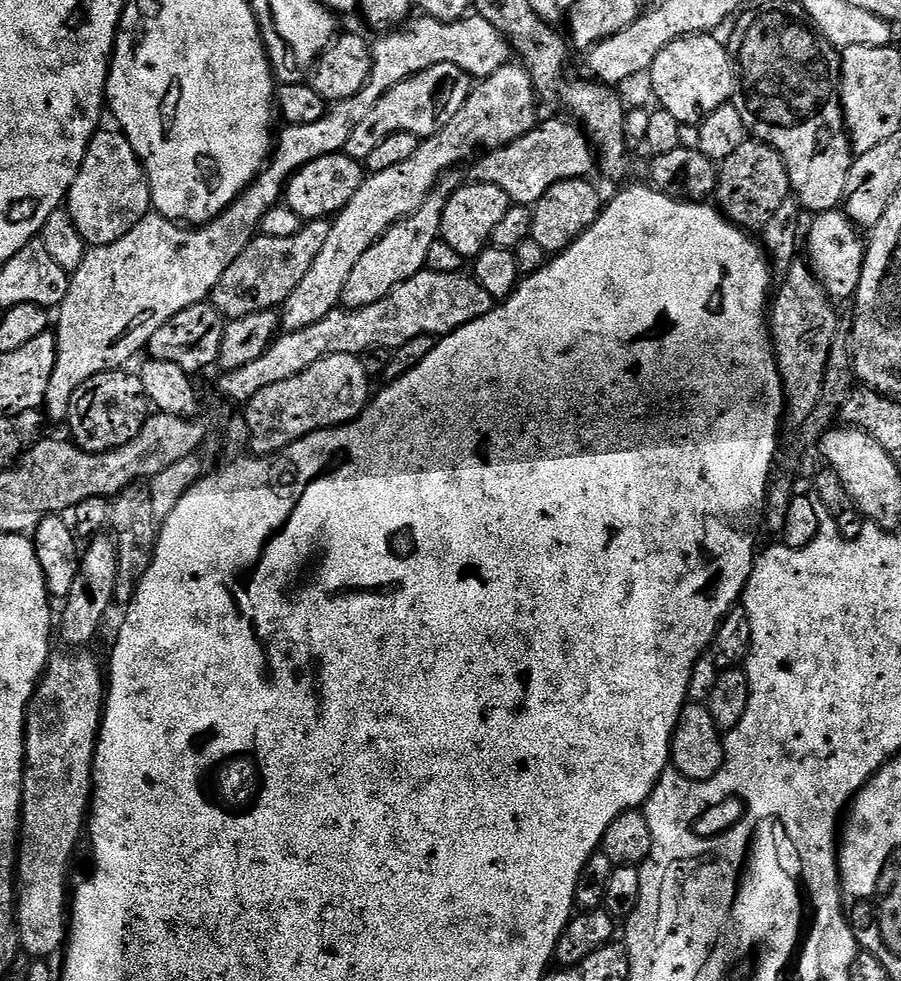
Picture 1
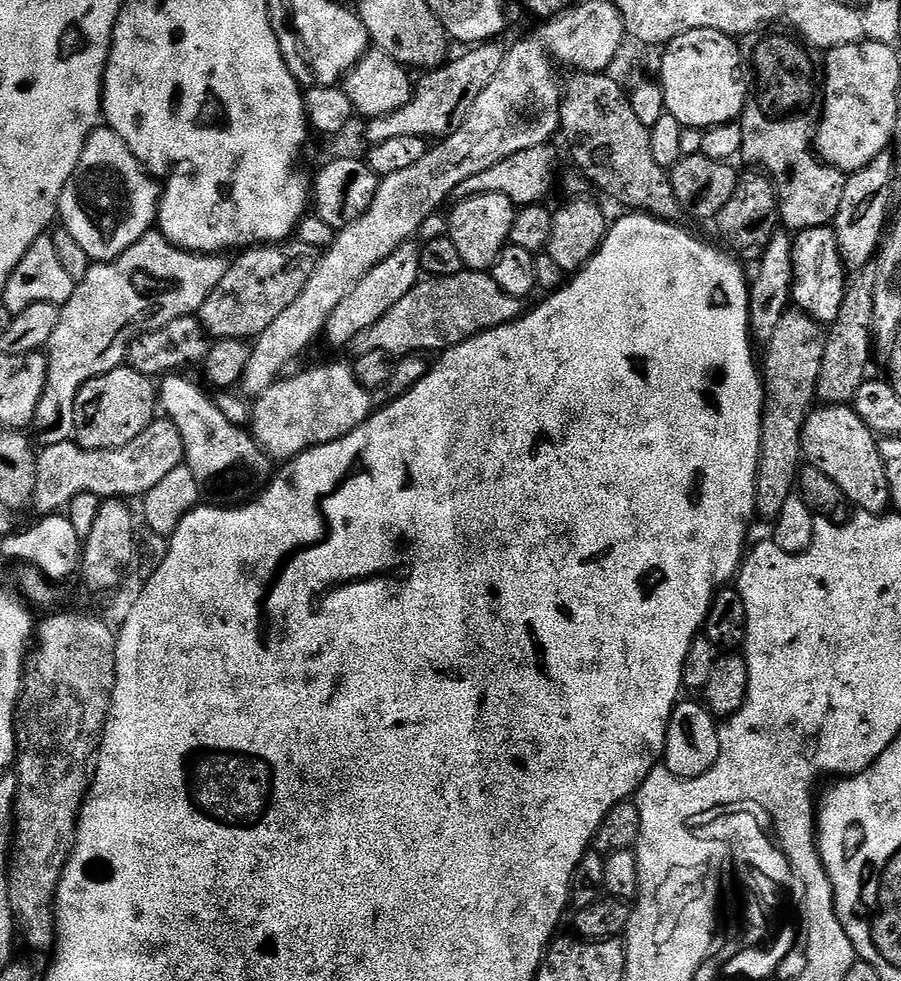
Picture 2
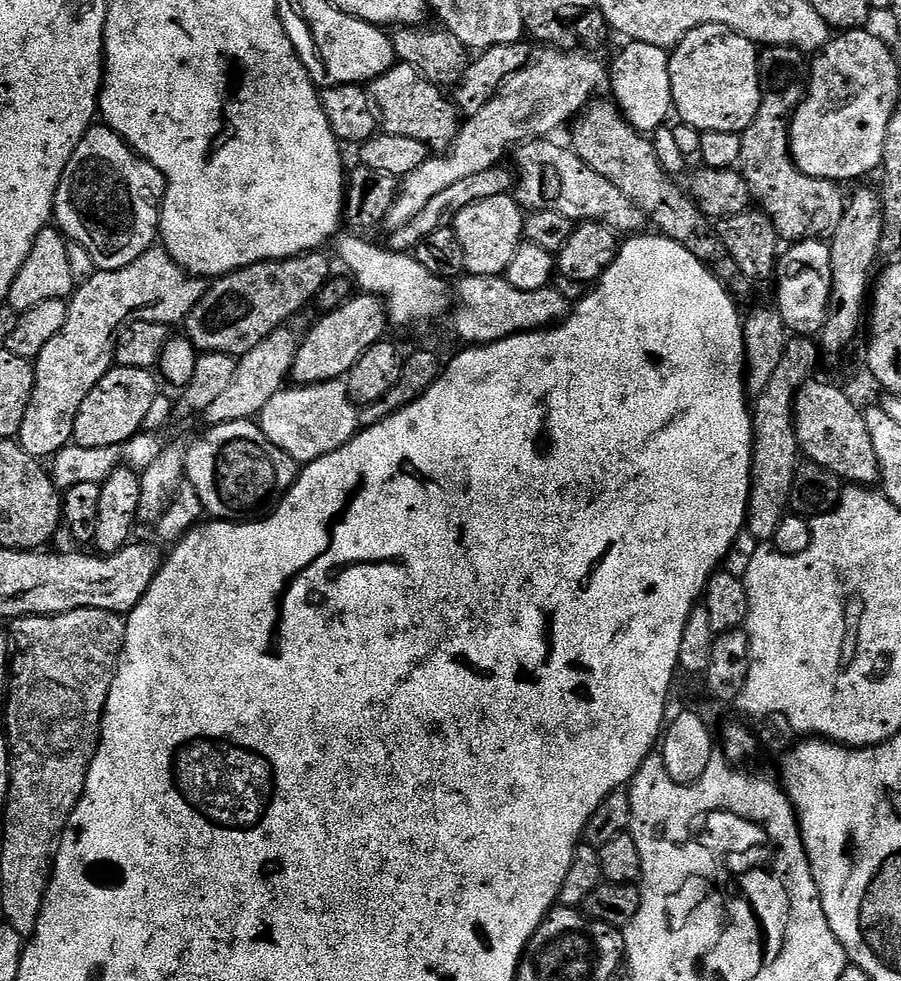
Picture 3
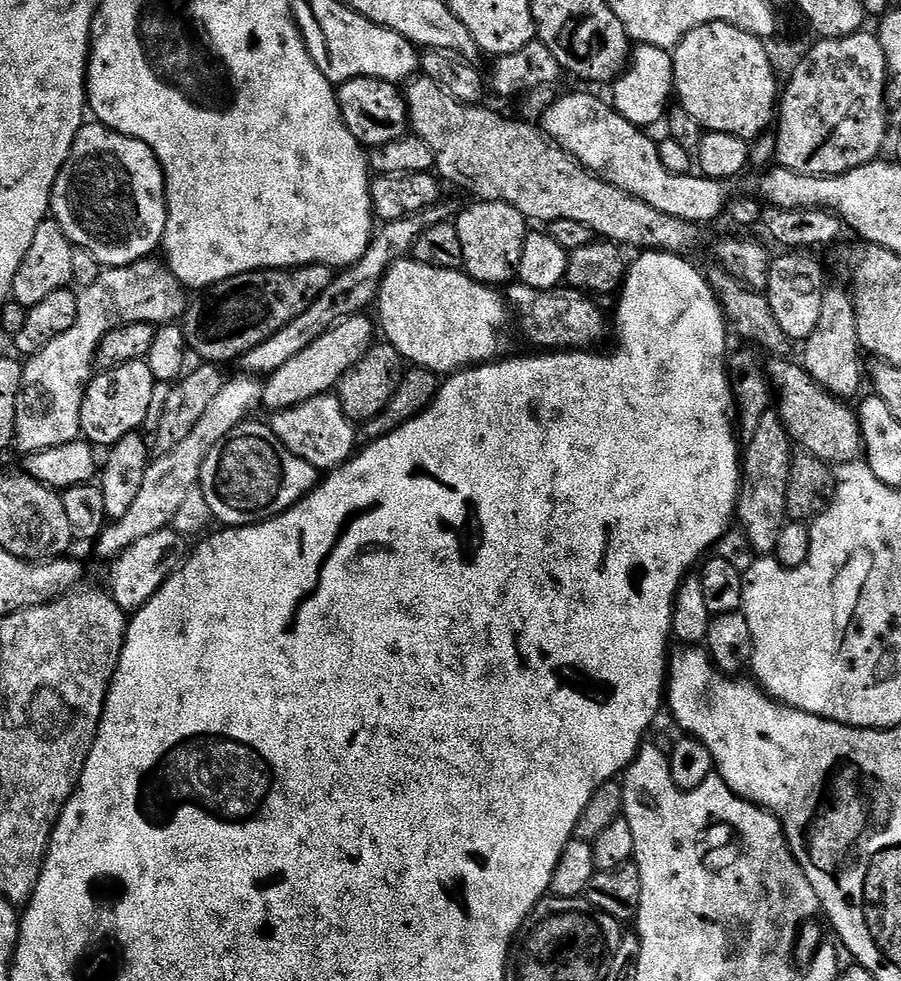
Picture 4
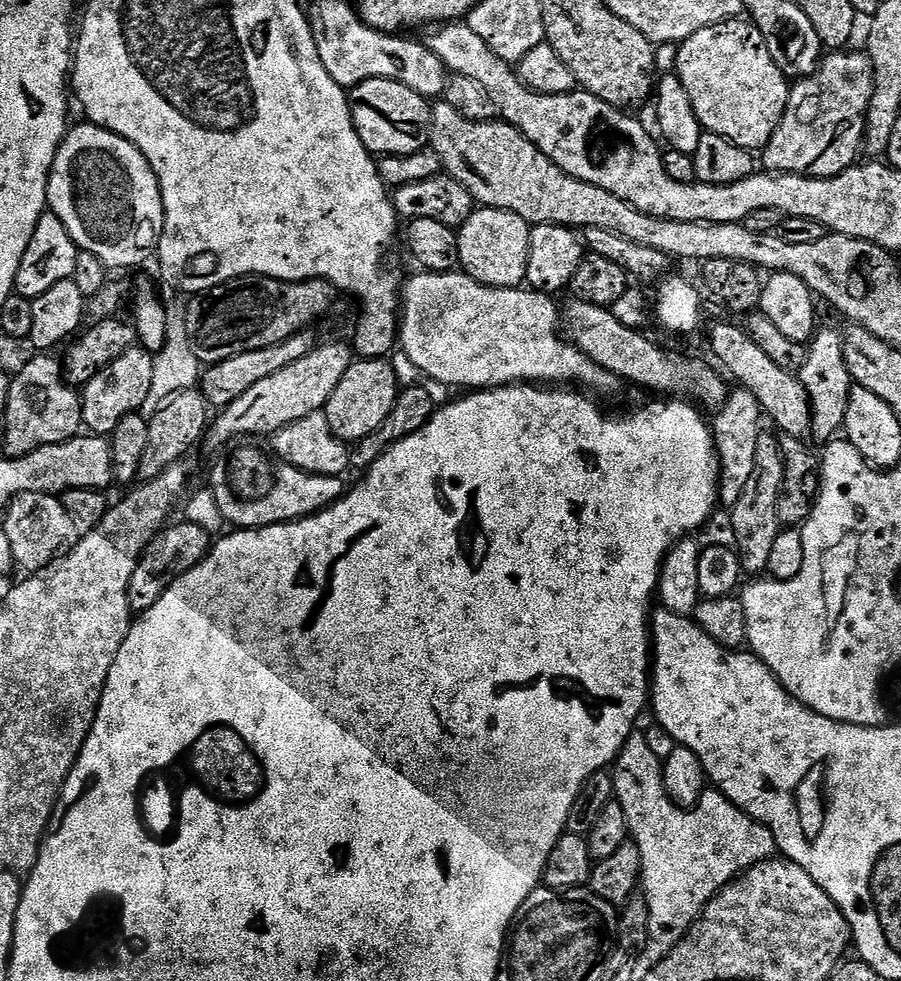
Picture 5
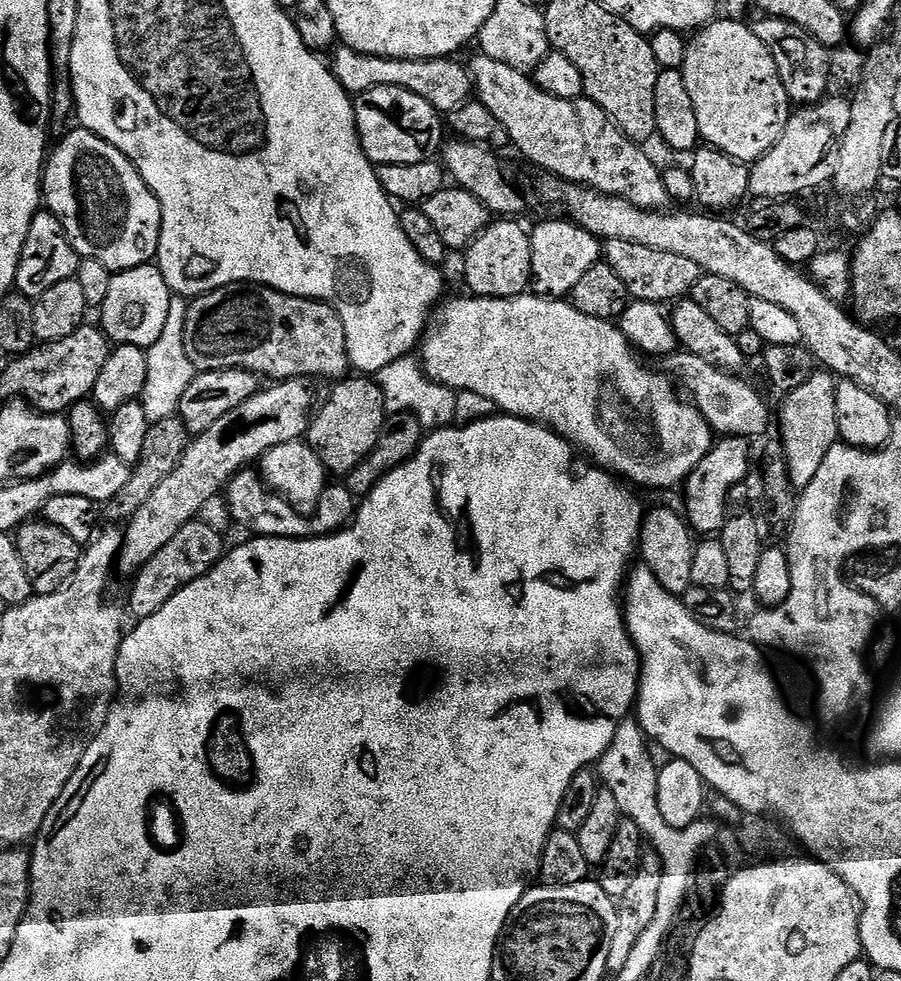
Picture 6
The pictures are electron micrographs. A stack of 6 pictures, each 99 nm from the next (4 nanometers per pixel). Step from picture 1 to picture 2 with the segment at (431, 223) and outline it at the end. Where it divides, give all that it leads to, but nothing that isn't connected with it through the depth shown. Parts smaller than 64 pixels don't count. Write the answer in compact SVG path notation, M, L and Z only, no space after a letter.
M409 242L390 254L390 258L377 262L365 274L362 282L358 282L358 286L354 286L354 290L350 290L350 294L346 294L342 302L338 302L334 314L330 314L328 324L324 327L326 340L336 348L347 349L352 339L374 326L374 322L378 322L378 318L382 318L382 314L386 314L386 310L394 306L394 302L402 302L402 298L410 294L412 287L421 279L420 251L415 243Z

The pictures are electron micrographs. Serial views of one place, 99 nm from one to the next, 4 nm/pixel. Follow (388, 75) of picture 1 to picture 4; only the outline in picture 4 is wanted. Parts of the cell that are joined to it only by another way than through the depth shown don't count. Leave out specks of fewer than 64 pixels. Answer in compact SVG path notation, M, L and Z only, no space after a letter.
M149 258L121 268L104 268L98 282L79 293L74 326L54 338L46 350L27 357L16 407L15 451L31 454L81 439L85 387L94 377L96 353L110 330L121 328L123 324L171 325L183 317L185 289L167 263L157 260Z

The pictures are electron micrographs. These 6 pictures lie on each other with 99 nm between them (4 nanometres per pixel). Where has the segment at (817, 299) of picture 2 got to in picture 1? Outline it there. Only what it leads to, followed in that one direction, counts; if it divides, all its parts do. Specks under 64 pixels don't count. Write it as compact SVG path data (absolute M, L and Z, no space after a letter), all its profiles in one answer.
M843 211L817 212L811 217L812 225L807 225L808 257L806 263L816 275L816 280L824 288L824 292L833 301L851 301L858 290L858 282L862 278L862 266L866 251L866 240L855 224L844 215Z

